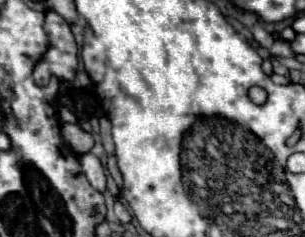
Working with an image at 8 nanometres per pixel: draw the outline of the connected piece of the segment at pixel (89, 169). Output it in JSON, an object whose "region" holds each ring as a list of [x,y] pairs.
{"region":[[[91,152],[83,154],[81,156],[81,168],[83,168],[83,174],[87,176],[87,180],[91,182],[91,186],[97,192],[105,192],[105,170],[103,170],[101,162],[97,160],[97,156],[93,156]]]}

